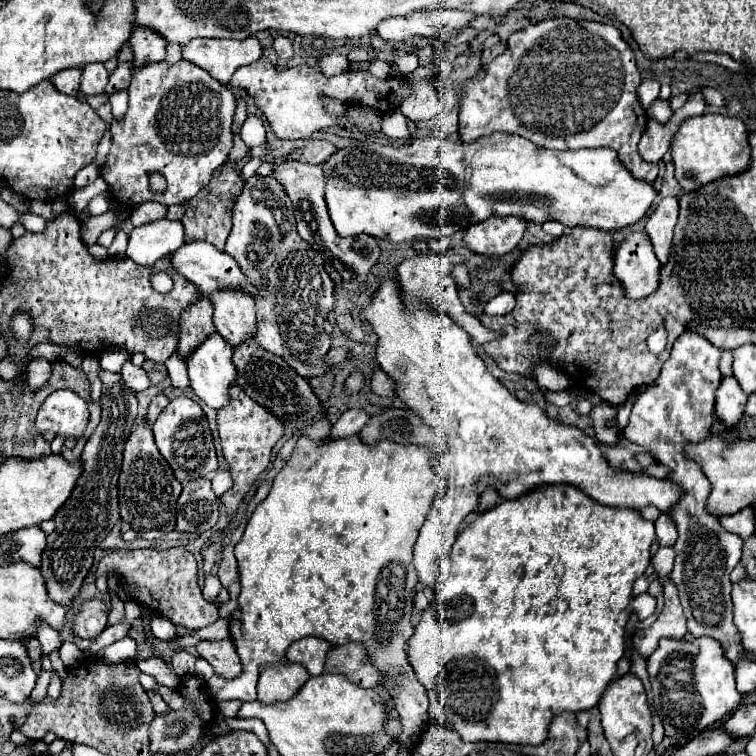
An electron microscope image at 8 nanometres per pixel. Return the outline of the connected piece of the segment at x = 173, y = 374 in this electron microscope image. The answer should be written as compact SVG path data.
M174 353L164 365L166 365L166 369L168 369L168 375L170 375L174 387L178 387L178 389L186 389L186 387L190 387L190 383L188 383L186 363L184 363L184 359L182 359L178 353Z

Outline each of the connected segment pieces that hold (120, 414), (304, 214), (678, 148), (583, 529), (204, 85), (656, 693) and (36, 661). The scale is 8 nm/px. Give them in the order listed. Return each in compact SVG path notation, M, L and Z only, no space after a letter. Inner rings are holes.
M100 371L102 379L102 421L94 435L88 439L82 451L82 475L70 495L70 499L54 515L56 529L48 535L46 551L42 553L42 577L48 589L48 595L68 605L82 587L86 573L92 567L94 551L100 547L102 539L112 531L114 525L122 521L118 515L118 475L122 463L124 441L136 423L136 393L122 383L122 375Z
M282 159L282 163L276 165L272 175L284 187L284 191L288 193L288 197L292 201L294 215L296 215L296 227L298 227L300 237L306 239L310 243L310 247L322 255L324 267L326 267L328 275L332 277L332 281L336 283L336 287L338 289L358 289L366 281L370 267L380 257L378 239L374 239L370 235L340 237L334 231L334 225L330 223L330 217L328 217L326 201L324 201L324 193L326 193L324 163L310 165L310 163L302 163L302 161Z
M706 113L684 121L674 137L670 153L676 165L676 179L684 191L694 191L722 177L744 173L752 161L748 131L744 123L738 117L726 117L716 113Z
M558 483L558 487L542 487L542 491L528 491L526 495L518 497L518 499L504 499L502 503L494 505L492 509L488 509L486 513L478 515L474 523L470 523L464 531L458 533L456 537L456 543L454 543L454 549L452 549L452 567L450 567L450 575L446 581L440 581L436 585L436 593L434 593L434 601L430 603L430 607L422 613L420 617L420 623L416 625L416 631L414 635L408 639L408 653L410 653L410 665L414 667L414 673L418 677L418 681L424 685L426 693L428 693L428 699L430 699L430 719L436 719L440 721L444 727L452 727L456 729L464 741L500 741L500 743L516 743L516 745L540 745L546 735L548 735L548 723L550 719L556 715L556 713L562 713L562 711L572 711L572 713L578 713L578 711L588 711L592 709L594 705L598 705L602 693L604 693L604 687L610 685L610 681L614 679L616 675L616 663L622 659L624 655L624 627L628 623L628 617L630 617L630 611L624 611L632 599L632 583L644 575L648 563L650 563L650 545L654 541L654 523L652 521L646 521L638 511L634 509L618 509L618 507L606 507L606 505L600 505L600 503L594 503L594 499L590 499L584 491L578 491L578 487L566 487L566 483Z
M160 61L146 67L132 67L128 95L130 105L124 119L114 121L110 127L112 147L100 171L114 199L124 205L158 201L168 207L192 199L206 187L234 145L232 117L236 99L232 91L190 61L174 65ZM152 171L168 179L164 193L150 191L148 175Z
M686 633L682 639L660 639L658 649L648 657L648 675L652 685L652 707L658 713L666 735L670 737L692 735L714 727L714 723L726 719L742 701L742 695L736 691L734 683L734 665L722 653L722 645L710 637L692 637Z
M30 637L30 639L24 639L24 645L28 649L28 657L32 659L32 665L34 665L34 671L40 671L42 669L42 663L40 663L40 643L36 637Z

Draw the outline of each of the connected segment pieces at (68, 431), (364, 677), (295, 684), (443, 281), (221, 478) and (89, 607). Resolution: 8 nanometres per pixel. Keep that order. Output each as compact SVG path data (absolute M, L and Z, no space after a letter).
M70 389L50 393L36 417L38 433L52 431L62 439L72 441L80 441L80 437L86 431L86 425L88 425L86 401Z
M346 643L332 647L328 653L326 671L346 675L358 687L368 687L368 689L378 687L382 679L364 643Z
M280 661L280 663L268 665L258 679L258 699L262 703L286 701L308 679L310 679L310 673L306 673L306 667L302 667L300 663Z
M426 251L426 253L414 255L410 259L404 259L398 265L398 279L400 279L402 291L408 295L410 301L416 301L416 299L430 301L436 311L442 311L442 313L450 315L472 337L472 341L476 345L482 345L482 343L486 343L486 341L490 341L490 339L496 337L492 331L488 331L486 327L482 327L482 323L476 317L472 317L470 313L464 311L464 307L462 307L462 303L458 299L456 279L452 277L452 263L444 255L438 255L434 251Z
M216 471L214 475L212 475L212 489L214 489L214 493L220 497L226 489L230 489L232 487L232 481L230 481L230 473L228 471Z
M100 599L80 603L72 615L72 633L80 639L96 639L108 625L108 609Z

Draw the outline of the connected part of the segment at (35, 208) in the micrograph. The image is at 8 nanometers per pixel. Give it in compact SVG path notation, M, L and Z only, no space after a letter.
M32 201L30 211L32 211L32 213L36 213L36 215L46 217L48 221L52 221L52 219L54 219L54 215L52 215L52 207L50 207L50 203L48 203L48 201Z

